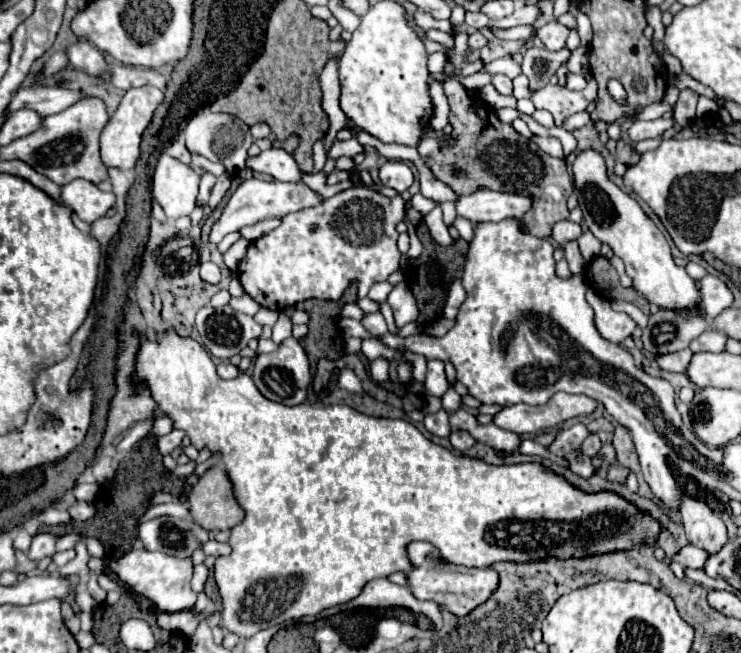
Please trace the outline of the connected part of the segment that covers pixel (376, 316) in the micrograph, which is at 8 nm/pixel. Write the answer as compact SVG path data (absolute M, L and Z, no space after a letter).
M380 312L364 314L364 316L362 316L362 320L360 320L360 324L362 324L364 328L368 328L368 330L370 330L372 334L376 334L376 336L380 336L380 334L386 334L386 332L388 332L386 320L384 320L384 316L382 316Z

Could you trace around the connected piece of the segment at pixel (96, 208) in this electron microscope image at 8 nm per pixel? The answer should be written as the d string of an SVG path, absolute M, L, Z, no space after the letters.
M72 180L70 184L62 186L62 200L72 212L80 216L80 220L92 224L114 204L114 194L102 192L88 180Z

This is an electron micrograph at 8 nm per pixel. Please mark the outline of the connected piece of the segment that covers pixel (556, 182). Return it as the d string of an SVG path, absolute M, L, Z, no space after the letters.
M454 78L444 82L444 94L448 98L450 104L450 116L448 122L452 124L452 144L442 144L438 152L428 156L428 168L432 170L432 174L442 180L444 184L448 184L456 194L472 194L480 188L486 190L498 190L498 192L518 192L518 194L526 194L532 198L532 208L526 212L524 224L528 234L536 236L536 238L548 238L552 234L552 226L558 220L566 220L568 218L568 208L566 208L566 200L572 194L574 186L572 186L572 176L566 170L564 160L560 158L552 158L548 154L544 154L538 144L530 142L528 138L520 136L512 124L504 124L500 122L498 114L494 108L490 108L486 102L482 100L474 100L468 90Z

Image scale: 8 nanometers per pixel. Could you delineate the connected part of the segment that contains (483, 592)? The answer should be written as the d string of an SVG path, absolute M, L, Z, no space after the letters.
M412 542L408 546L408 554L414 564L414 568L408 572L408 586L412 588L412 594L420 600L432 600L456 616L466 616L472 608L476 608L476 604L488 600L488 596L496 590L498 574L492 568L466 568L444 564L442 560L436 560L432 556L432 544L428 542Z

